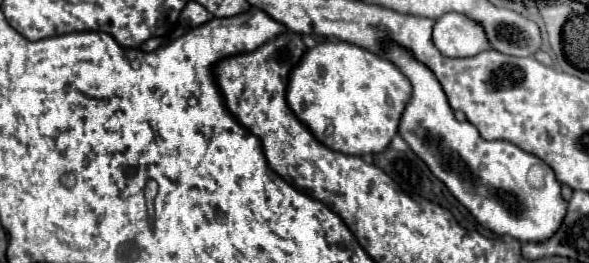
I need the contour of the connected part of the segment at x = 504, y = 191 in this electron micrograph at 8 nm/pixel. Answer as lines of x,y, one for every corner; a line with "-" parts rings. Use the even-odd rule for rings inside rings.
389,44
385,56
413,86
413,96
401,116
399,134
429,170
445,182
451,194
477,218
477,222
495,234
507,234
519,242
543,242
553,236
567,210
567,202
561,198
561,184
555,180
553,172
537,156
527,154
515,144
503,140
487,142
479,136
479,130
473,124
457,122
433,72
417,62
405,48
-
535,164
543,166
547,172
541,188
533,188
527,180
527,172

